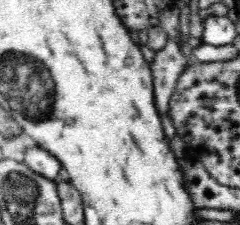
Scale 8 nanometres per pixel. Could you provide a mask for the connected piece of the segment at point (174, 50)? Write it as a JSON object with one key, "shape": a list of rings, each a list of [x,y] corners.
{"shape":[[[167,40],[166,47],[156,51],[151,72],[154,82],[154,105],[156,105],[156,111],[158,111],[158,115],[160,115],[160,120],[161,116],[168,113],[170,96],[172,96],[172,92],[174,92],[174,86],[176,86],[179,75],[187,68],[189,64],[188,61],[187,56],[183,53],[182,47],[179,46],[175,40]]]}

